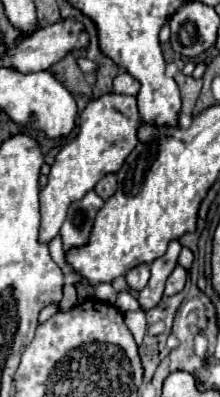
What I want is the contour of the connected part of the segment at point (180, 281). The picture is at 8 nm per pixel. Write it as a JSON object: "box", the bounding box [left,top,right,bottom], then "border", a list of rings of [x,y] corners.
{"box":[164,265,188,295],"border":[[[176,265],[176,269],[172,271],[172,275],[170,275],[168,281],[166,281],[166,291],[164,291],[164,295],[176,295],[178,291],[182,291],[184,285],[186,285],[186,277],[188,277],[186,269],[184,269],[182,265]]]}

